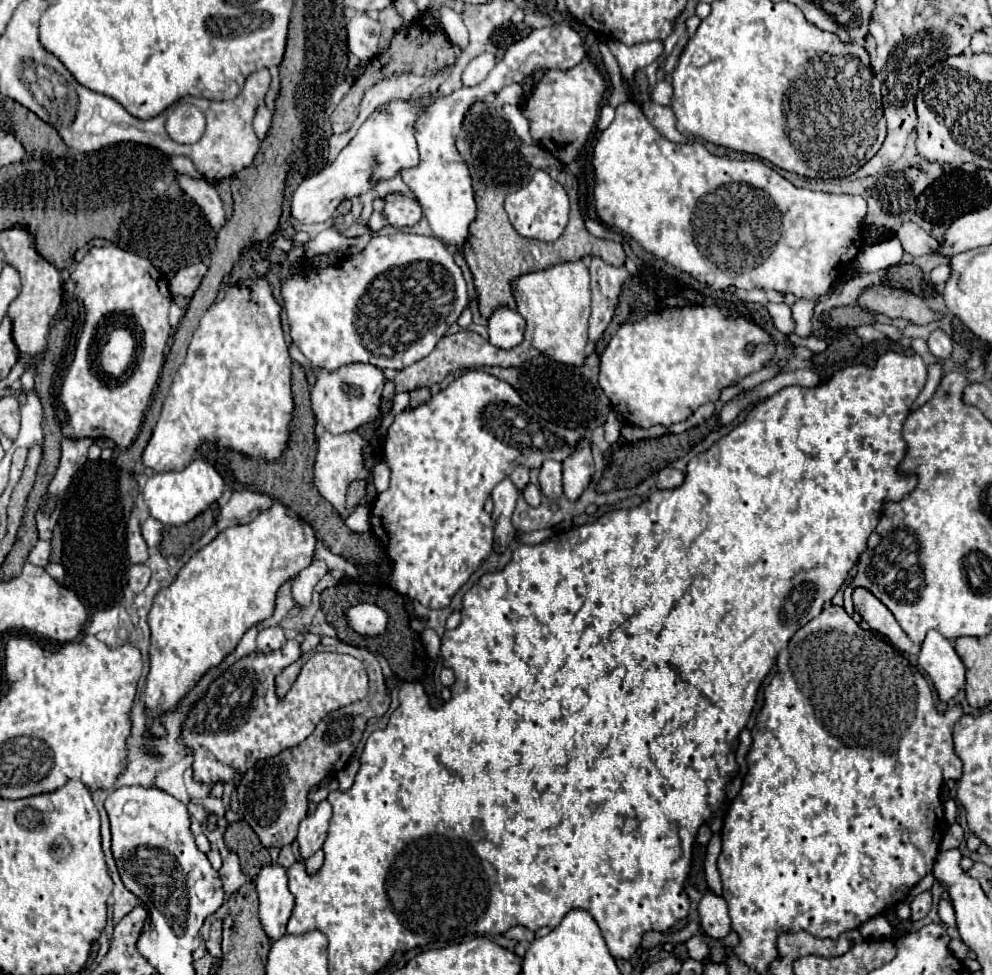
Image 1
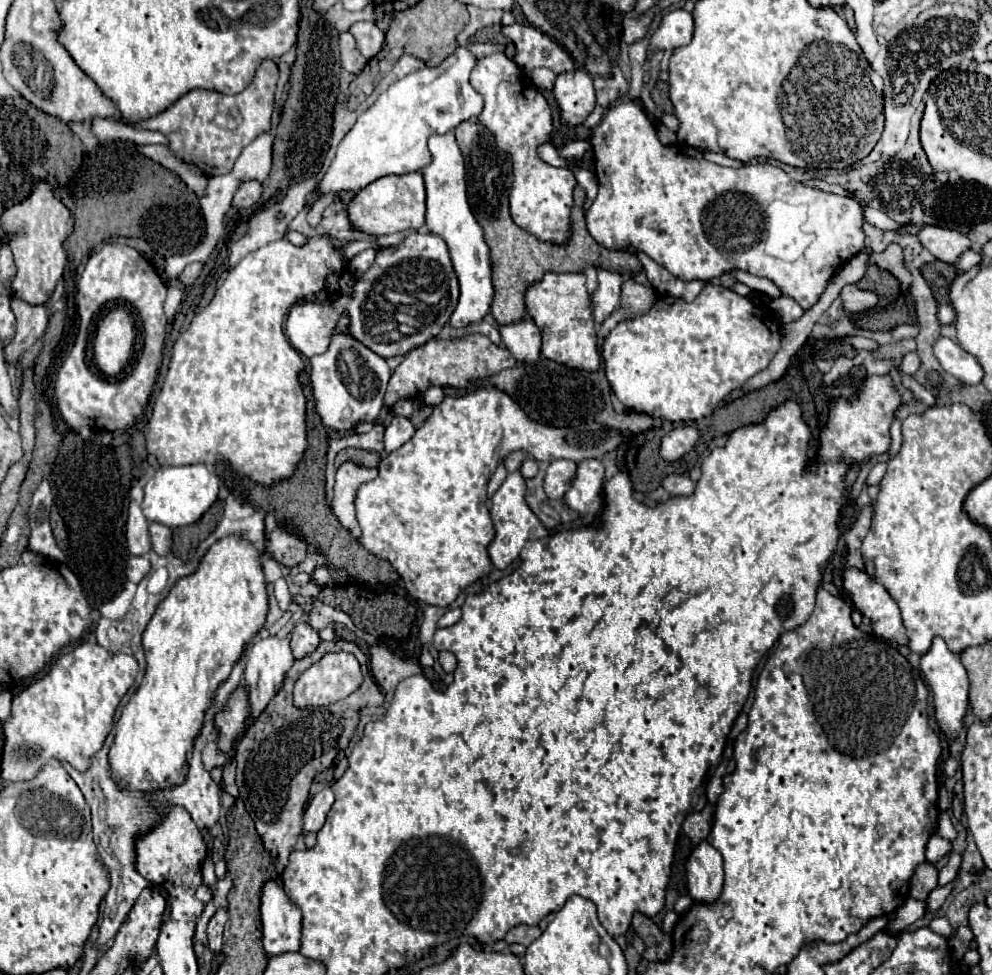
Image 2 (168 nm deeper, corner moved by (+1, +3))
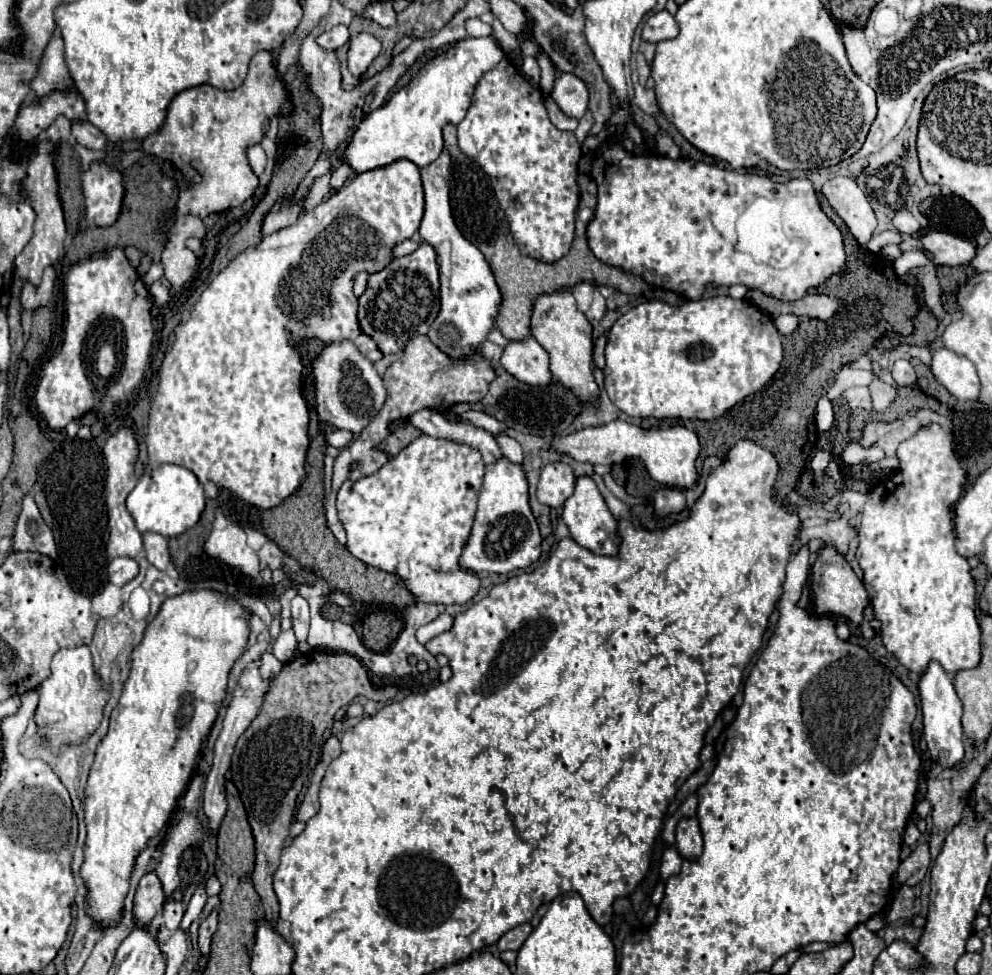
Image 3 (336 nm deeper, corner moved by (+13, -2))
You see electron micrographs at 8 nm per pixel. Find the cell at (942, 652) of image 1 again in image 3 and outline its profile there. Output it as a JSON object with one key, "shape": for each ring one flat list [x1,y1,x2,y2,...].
{"shape":[[935,660,929,662,927,670,919,674,919,696,921,696,921,710,923,710,923,736,931,756,941,766,955,766,963,760,963,730,961,730,961,700,953,688,951,676,943,670,943,666]]}

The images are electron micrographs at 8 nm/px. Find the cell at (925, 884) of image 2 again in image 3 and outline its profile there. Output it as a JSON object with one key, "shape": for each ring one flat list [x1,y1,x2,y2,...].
{"shape":[[921,844,907,860,903,860,899,864,899,870,897,870,897,882,899,886,917,886,927,870,929,870,929,846,927,844]]}

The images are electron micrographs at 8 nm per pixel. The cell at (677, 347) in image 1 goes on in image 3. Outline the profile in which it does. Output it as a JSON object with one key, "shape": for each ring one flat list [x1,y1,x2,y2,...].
{"shape":[[713,296,713,298,701,298,701,300,685,300,681,306,671,306,663,300,649,300,639,304,637,308,631,308,627,314,619,316,617,322,611,326,609,330,609,338,607,338,607,346,605,346,605,390,611,398,611,402,623,410,625,414,633,416,633,418,681,418,681,420,715,420,719,416,723,416,729,408,733,408,737,402,741,402,743,398,751,396,753,392,757,392,759,388,763,388,773,374,779,370,781,362,783,362,783,346,781,346,781,334,777,332,773,320,769,316,765,316,763,312,759,312,753,304,747,304,745,300,733,300,729,296]]}

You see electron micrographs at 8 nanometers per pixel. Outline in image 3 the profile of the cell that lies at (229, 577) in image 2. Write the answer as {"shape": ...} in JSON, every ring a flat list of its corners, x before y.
{"shape":[[193,590,167,598,159,614,147,624,143,640,135,646,131,654,131,674,123,686,119,704,111,712,109,732,97,746,85,790,87,840,81,878,89,886,89,914,103,922,103,926,119,922,135,856,147,846,149,838,163,830,177,800,187,790,201,740,211,732,219,704,225,698,229,670,243,654,247,638,247,612,235,598,229,600,215,590]]}

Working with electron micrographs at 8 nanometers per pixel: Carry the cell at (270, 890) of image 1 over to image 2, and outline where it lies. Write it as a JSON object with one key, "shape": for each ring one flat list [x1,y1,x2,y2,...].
{"shape":[[275,879,263,885,261,923,263,947,269,957,293,953,301,949,301,911,289,901,283,887]]}

